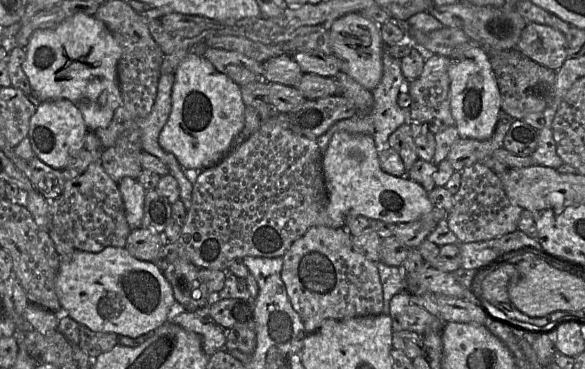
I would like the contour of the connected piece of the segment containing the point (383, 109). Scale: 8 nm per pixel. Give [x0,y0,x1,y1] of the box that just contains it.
[317,46,407,152]

